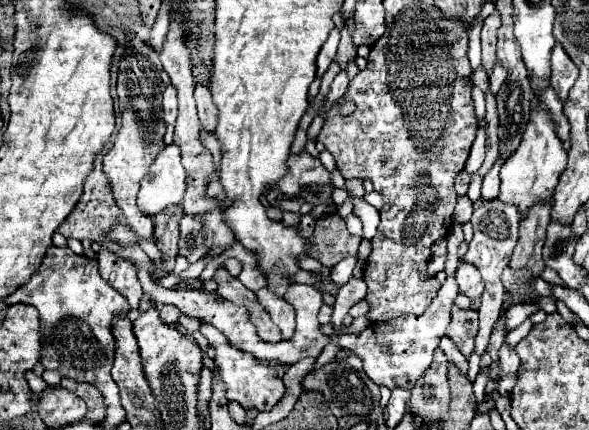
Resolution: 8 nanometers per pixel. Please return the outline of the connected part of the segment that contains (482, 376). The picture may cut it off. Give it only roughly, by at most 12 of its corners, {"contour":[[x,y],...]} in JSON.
{"contour":[[490,367],[480,369],[474,381],[478,401],[486,399],[486,385]]}

